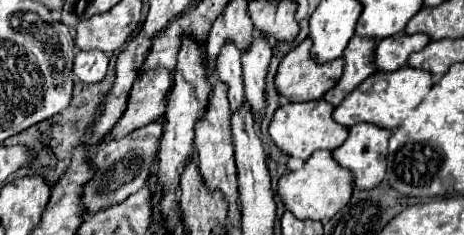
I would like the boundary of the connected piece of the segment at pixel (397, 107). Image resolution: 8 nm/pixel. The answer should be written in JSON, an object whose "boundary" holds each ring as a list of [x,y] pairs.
{"boundary":[[[409,65],[401,67],[399,71],[391,71],[391,73],[375,73],[367,77],[353,93],[347,95],[343,105],[335,109],[333,119],[345,127],[353,127],[355,123],[373,123],[383,129],[385,127],[397,129],[403,123],[403,119],[407,119],[409,113],[431,95],[433,87],[435,83],[429,71],[413,69]]]}

